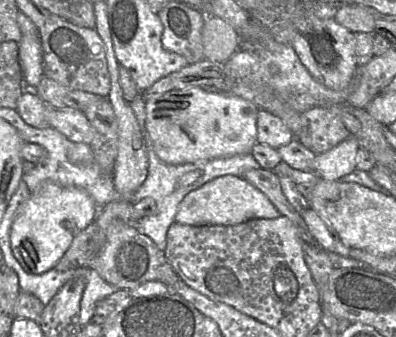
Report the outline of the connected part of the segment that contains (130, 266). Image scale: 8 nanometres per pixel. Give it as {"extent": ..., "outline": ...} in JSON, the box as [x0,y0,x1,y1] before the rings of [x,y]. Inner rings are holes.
{"extent":[56,219,180,294],"outline":[[[96,219],[82,230],[73,240],[69,249],[62,256],[56,270],[69,270],[77,268],[90,268],[95,270],[100,277],[119,290],[132,290],[149,281],[159,281],[164,283],[170,291],[180,294],[176,289],[177,276],[168,265],[164,251],[157,248],[154,242],[140,232],[139,227],[132,223],[125,223],[120,220],[113,220],[107,228],[106,235],[101,227],[96,223]]]}

